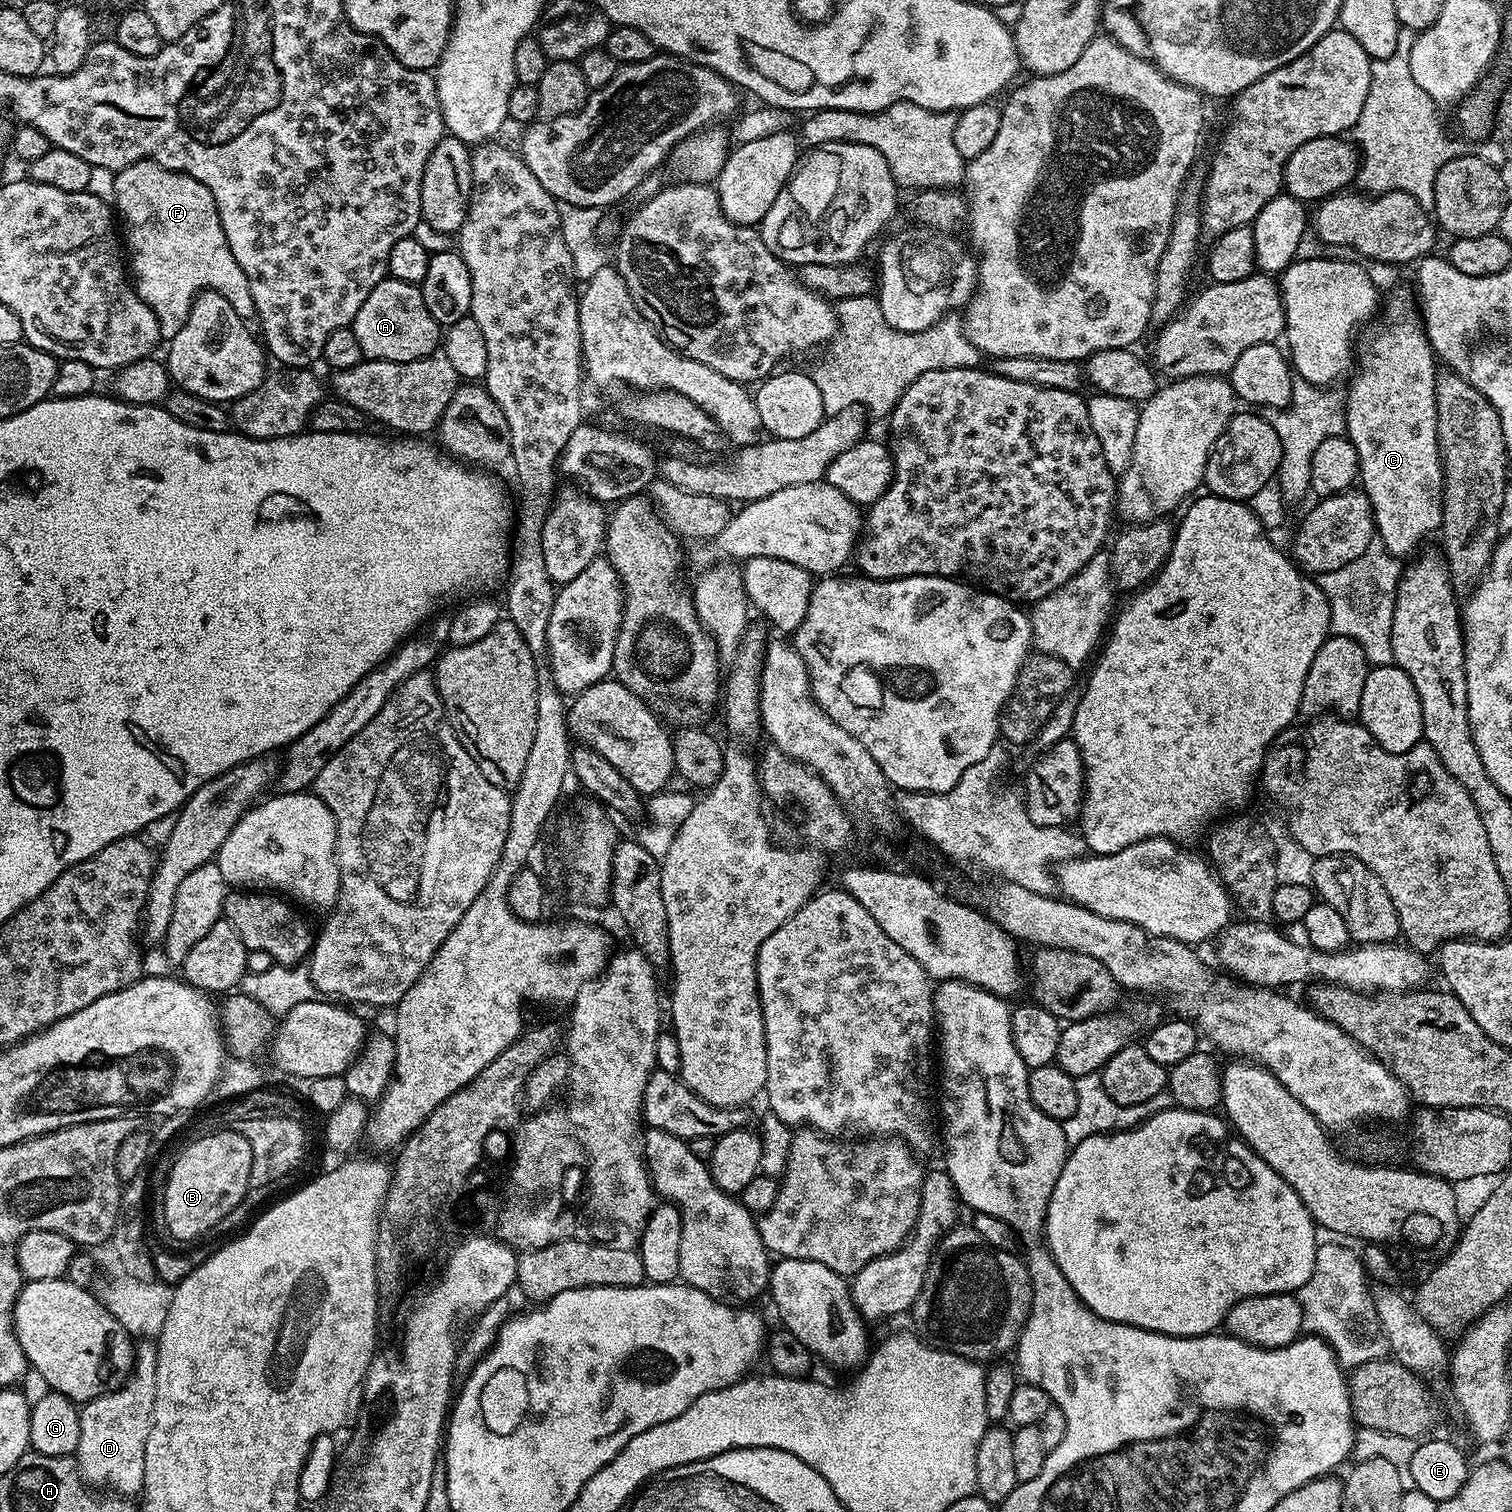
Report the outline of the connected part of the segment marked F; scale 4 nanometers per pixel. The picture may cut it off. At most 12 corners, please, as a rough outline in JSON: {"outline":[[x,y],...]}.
{"outline":[[115,173],[134,291],[172,340],[202,292],[256,316],[214,194]]}

